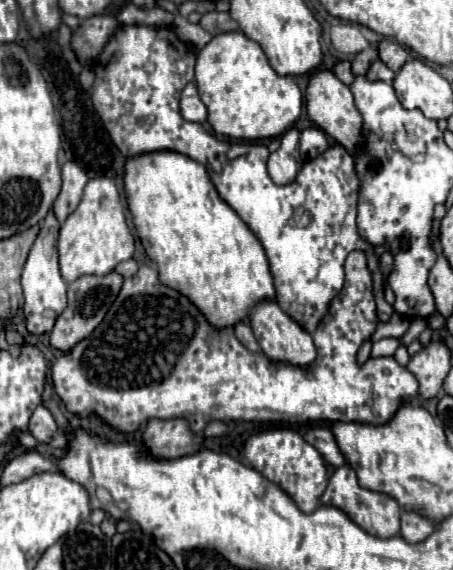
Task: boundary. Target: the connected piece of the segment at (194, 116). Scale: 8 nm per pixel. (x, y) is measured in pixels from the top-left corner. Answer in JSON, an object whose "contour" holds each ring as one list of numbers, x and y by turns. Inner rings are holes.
{"contour":[[190,82,180,96,180,112,186,120,190,122,198,122,204,124,206,122,206,106,198,96,198,88,194,82]]}

